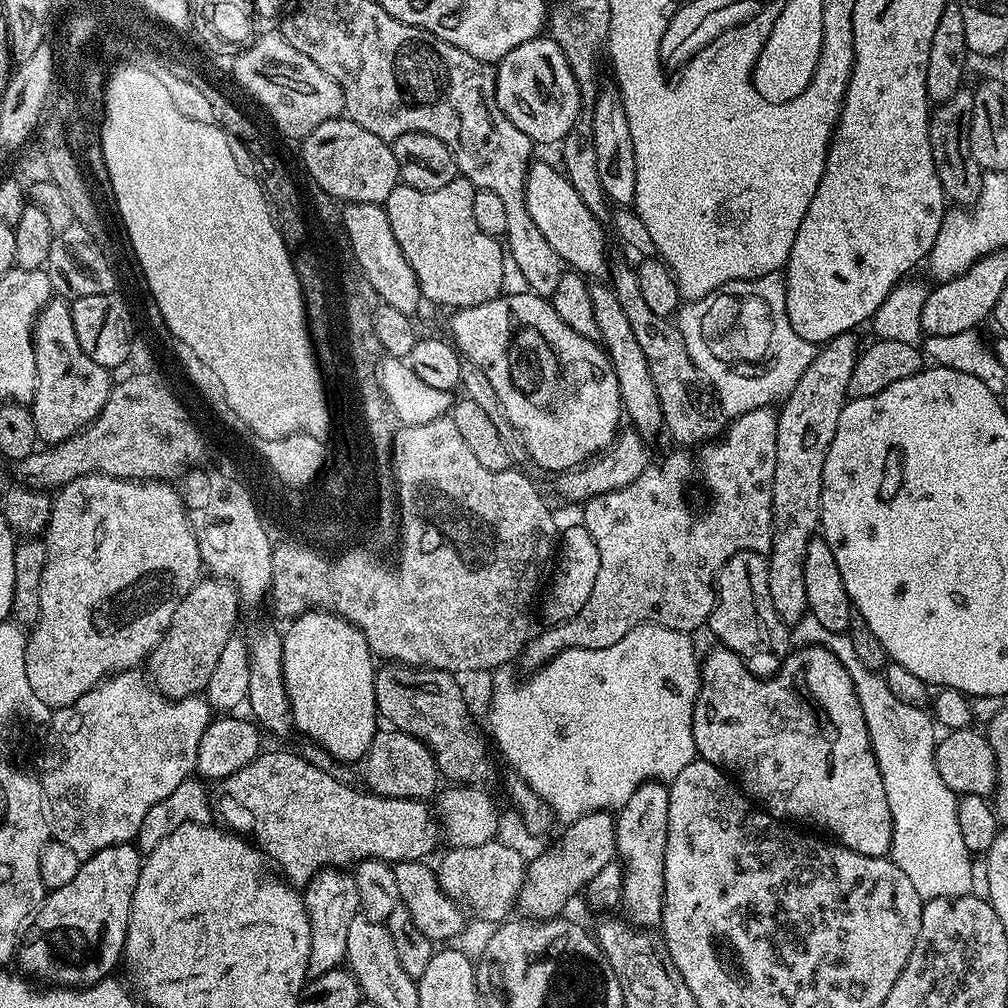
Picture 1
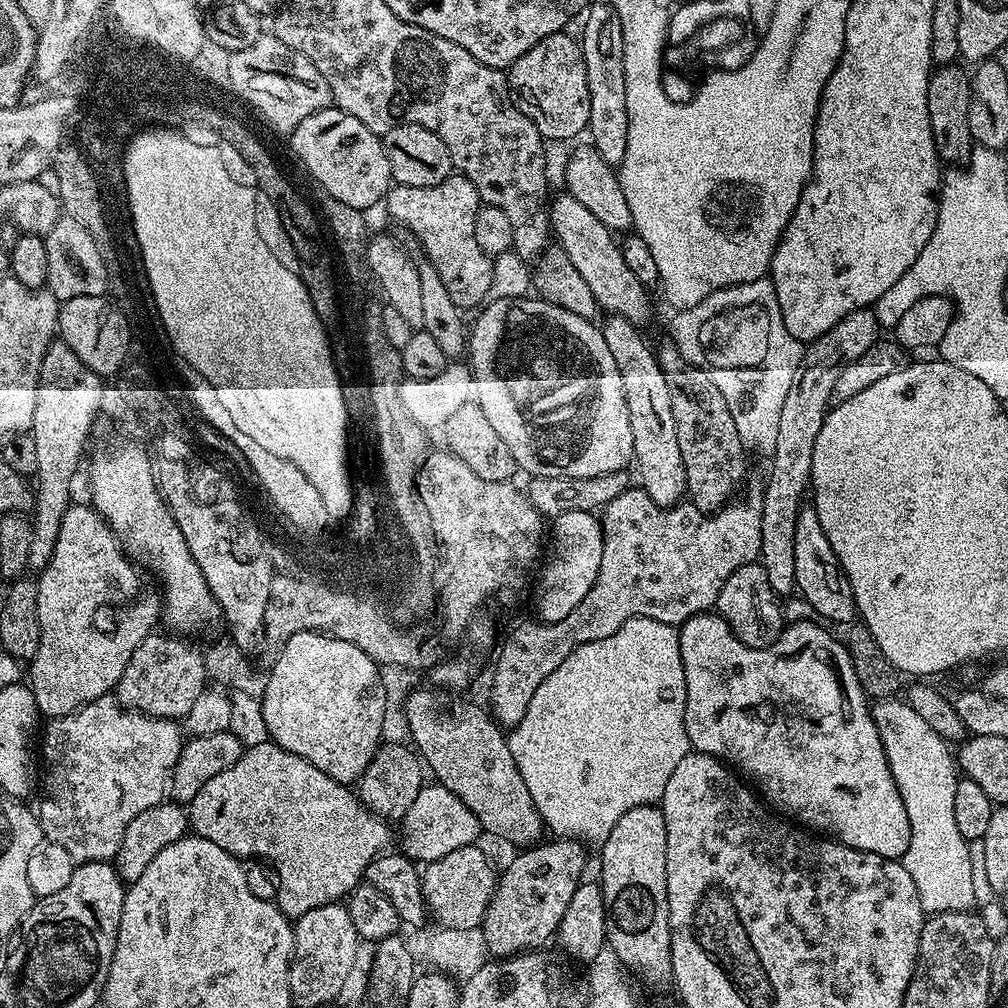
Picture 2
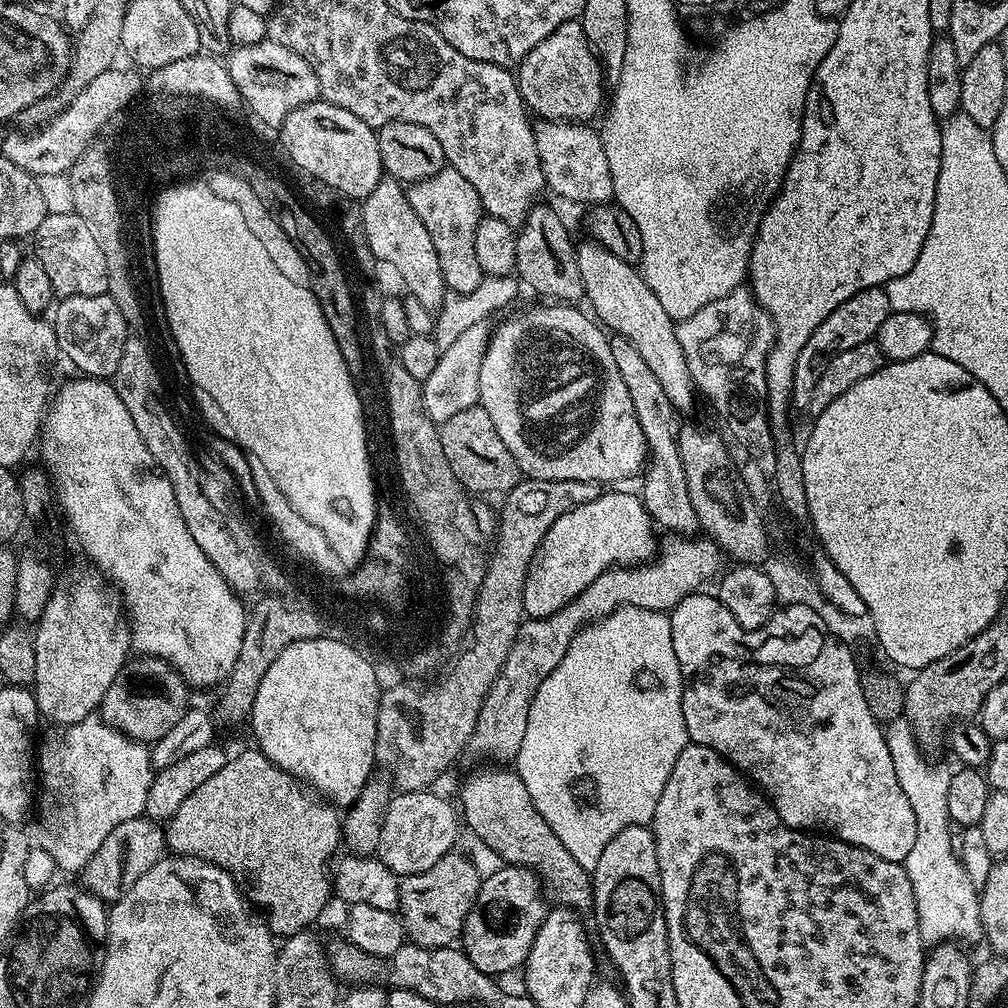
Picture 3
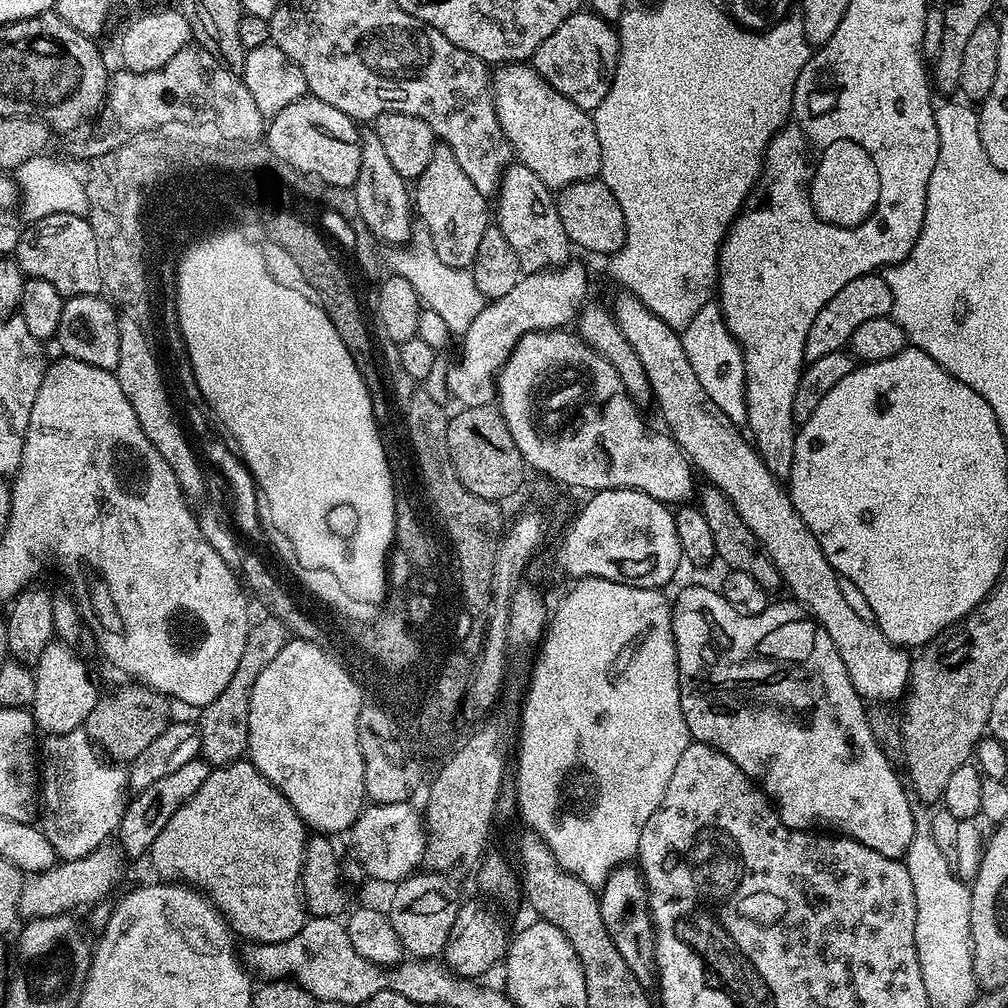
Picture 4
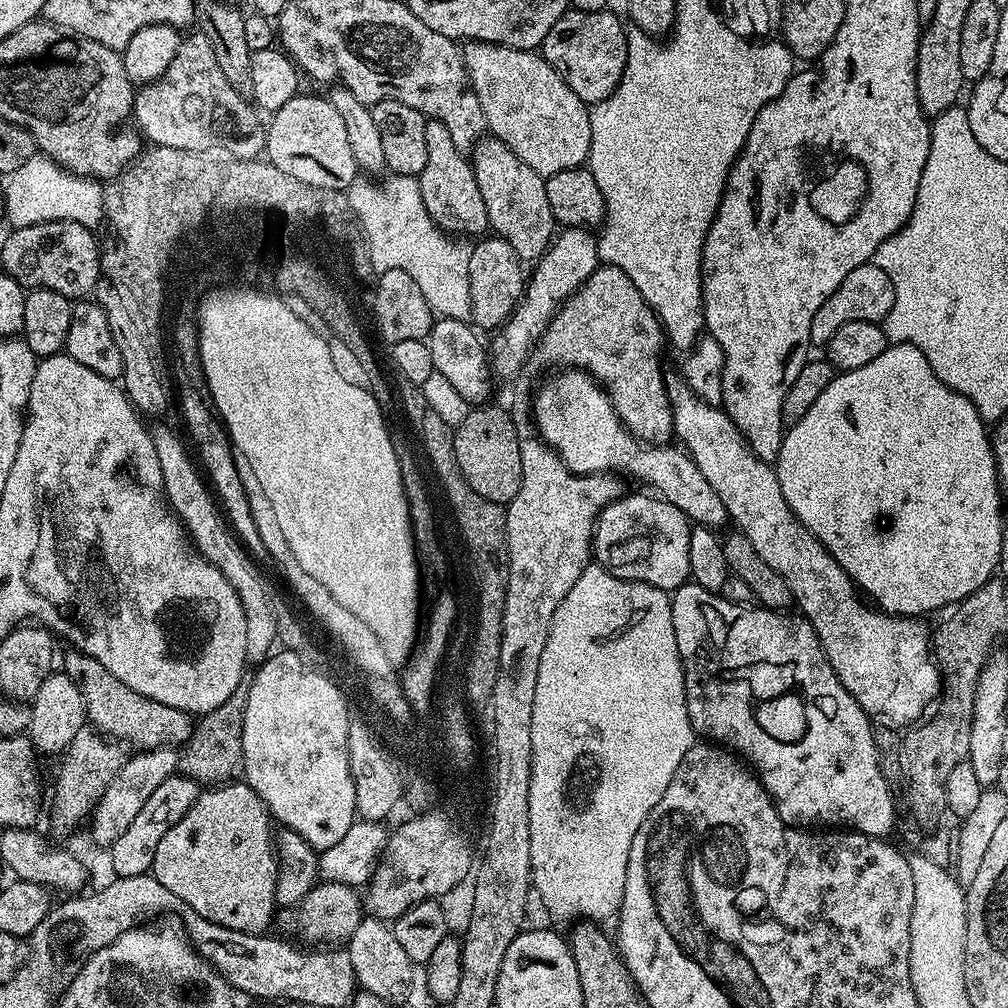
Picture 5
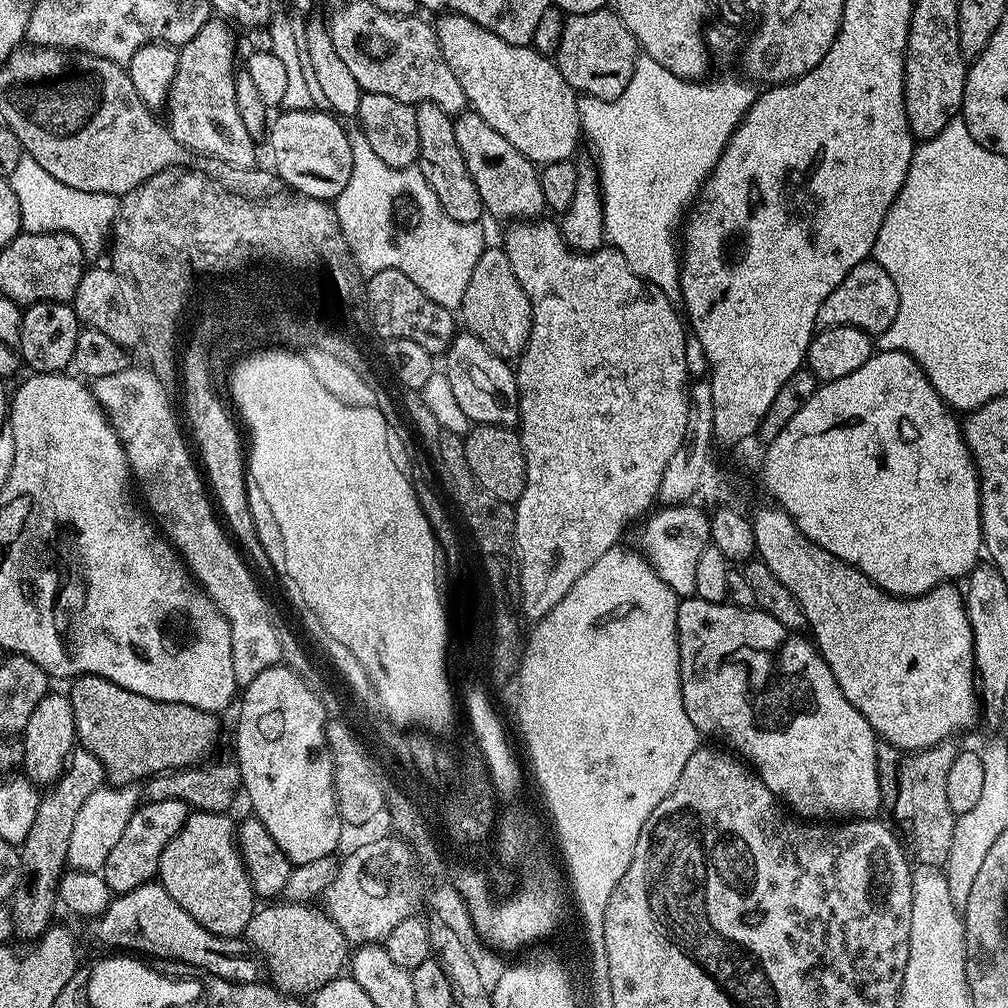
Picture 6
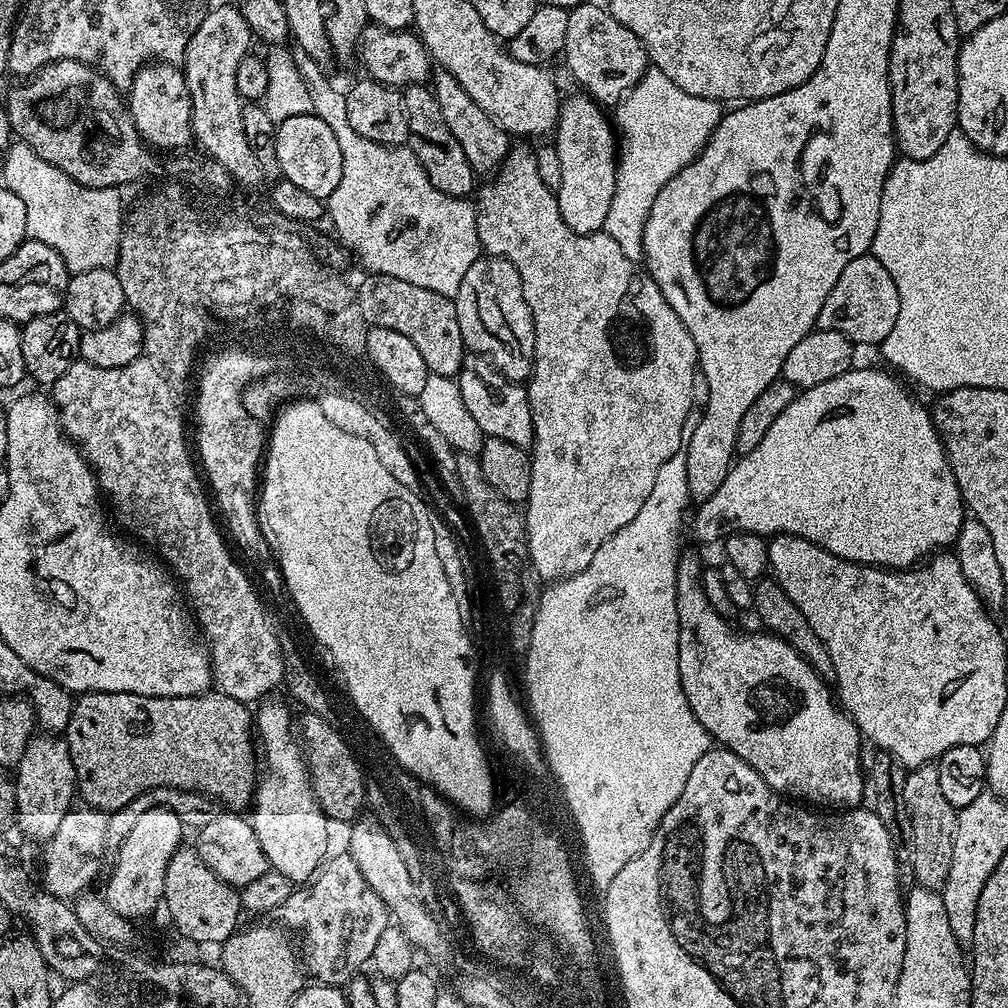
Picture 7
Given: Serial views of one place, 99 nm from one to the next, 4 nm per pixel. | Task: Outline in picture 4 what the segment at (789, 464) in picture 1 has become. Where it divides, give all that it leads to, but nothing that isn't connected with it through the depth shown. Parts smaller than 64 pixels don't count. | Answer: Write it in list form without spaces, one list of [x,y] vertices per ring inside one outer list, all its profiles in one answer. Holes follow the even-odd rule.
[[[869,274],[846,282],[846,286],[842,286],[842,290],[838,290],[838,294],[834,294],[834,298],[830,298],[830,302],[822,306],[822,310],[818,310],[818,318],[814,318],[810,334],[804,343],[805,361],[811,362],[831,352],[841,351],[851,341],[854,330],[862,326],[862,322],[870,322],[870,318],[887,316],[891,311],[892,291],[883,275]]]

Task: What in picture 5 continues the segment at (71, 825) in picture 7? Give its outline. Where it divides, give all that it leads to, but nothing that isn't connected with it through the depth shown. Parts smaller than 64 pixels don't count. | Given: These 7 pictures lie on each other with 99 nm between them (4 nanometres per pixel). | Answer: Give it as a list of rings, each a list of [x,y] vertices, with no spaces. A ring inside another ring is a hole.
[[[175,747],[170,748],[145,748],[129,755],[125,759],[122,770],[114,774],[114,782],[106,786],[99,804],[97,804],[90,817],[92,824],[92,840],[96,844],[111,846],[115,840],[122,838],[123,832],[134,822],[138,810],[146,803],[146,798],[166,782],[166,778],[177,775],[178,752]],[[136,755],[136,756],[132,756]]]

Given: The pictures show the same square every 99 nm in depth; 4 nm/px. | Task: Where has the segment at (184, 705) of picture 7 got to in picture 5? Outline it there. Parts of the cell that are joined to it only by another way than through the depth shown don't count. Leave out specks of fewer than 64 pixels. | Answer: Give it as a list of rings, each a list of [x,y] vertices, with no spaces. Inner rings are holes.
[[[68,650],[62,668],[72,679],[74,686],[80,688],[87,723],[103,736],[125,745],[133,744],[133,749],[136,750],[183,746],[191,738],[194,720],[189,713],[174,706],[166,706],[162,702],[154,702],[138,694],[138,690],[130,690],[126,682],[118,682],[114,674],[105,670],[102,662],[84,655],[83,652]]]

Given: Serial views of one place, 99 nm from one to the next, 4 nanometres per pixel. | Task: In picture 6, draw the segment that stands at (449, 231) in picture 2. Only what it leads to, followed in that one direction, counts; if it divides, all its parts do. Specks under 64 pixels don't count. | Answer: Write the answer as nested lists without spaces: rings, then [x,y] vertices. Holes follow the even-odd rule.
[[[434,102],[417,104],[415,110],[420,147],[418,167],[426,182],[430,182],[430,190],[438,194],[438,202],[442,202],[446,214],[450,214],[454,222],[479,221],[485,215],[484,203],[478,194],[478,186],[474,186],[474,178],[470,178],[470,170],[466,170],[462,150],[458,150],[458,142],[454,139],[453,117],[447,116]]]

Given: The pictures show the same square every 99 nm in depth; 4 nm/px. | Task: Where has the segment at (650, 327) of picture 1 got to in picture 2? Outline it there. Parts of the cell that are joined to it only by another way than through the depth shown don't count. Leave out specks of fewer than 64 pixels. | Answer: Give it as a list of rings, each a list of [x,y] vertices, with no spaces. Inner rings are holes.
[[[664,338],[660,345],[655,345],[654,351],[658,366],[662,366],[662,374],[666,374],[666,386],[670,390],[670,407],[674,410],[674,422],[678,426],[682,466],[686,466],[687,499],[698,510],[719,512],[741,491],[745,483],[746,449],[742,438],[738,438],[738,426],[734,426],[734,418],[730,418],[730,406],[726,406],[726,398],[722,398],[718,386],[710,382],[710,374],[686,362],[673,340]]]

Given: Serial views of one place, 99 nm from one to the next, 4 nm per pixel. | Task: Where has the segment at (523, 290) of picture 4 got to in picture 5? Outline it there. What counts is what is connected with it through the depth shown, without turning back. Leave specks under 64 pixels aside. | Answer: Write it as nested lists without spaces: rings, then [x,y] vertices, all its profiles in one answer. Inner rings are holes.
[[[561,227],[544,255],[535,261],[527,281],[522,302],[517,304],[511,316],[495,329],[496,336],[490,340],[490,363],[497,377],[512,376],[526,361],[540,336],[548,328],[556,311],[563,306],[601,267],[597,237],[587,228]]]

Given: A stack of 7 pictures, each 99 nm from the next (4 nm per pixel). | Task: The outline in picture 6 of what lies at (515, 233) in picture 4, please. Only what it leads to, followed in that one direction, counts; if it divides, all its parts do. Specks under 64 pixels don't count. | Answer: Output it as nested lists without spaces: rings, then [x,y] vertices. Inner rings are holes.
[[[465,110],[452,121],[454,139],[458,142],[458,150],[462,150],[462,158],[466,162],[466,170],[470,170],[470,178],[474,178],[474,186],[478,186],[478,194],[484,203],[484,211],[490,217],[497,216],[507,222],[527,222],[541,215],[546,205],[542,198],[540,173],[537,165],[526,159],[490,122],[471,110]]]

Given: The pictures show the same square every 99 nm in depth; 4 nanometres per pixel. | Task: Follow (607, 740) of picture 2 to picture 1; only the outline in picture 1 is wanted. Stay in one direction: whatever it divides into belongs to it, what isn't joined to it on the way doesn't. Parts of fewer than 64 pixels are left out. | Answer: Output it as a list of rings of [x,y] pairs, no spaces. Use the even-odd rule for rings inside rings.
[[[647,622],[634,626],[626,634],[626,638],[618,638],[618,642],[614,642],[614,646],[606,646],[602,650],[586,650],[585,648],[567,648],[565,652],[559,652],[558,655],[554,657],[553,660],[548,661],[547,664],[535,669],[531,673],[532,676],[529,678],[525,684],[516,684],[514,677],[508,673],[508,670],[500,670],[491,677],[492,680],[492,732],[491,735],[494,737],[494,744],[500,747],[500,752],[513,764],[515,775],[521,776],[521,778],[531,786],[534,791],[538,793],[540,797],[549,806],[552,807],[553,813],[557,817],[560,816],[564,819],[564,822],[571,822],[582,818],[586,814],[591,812],[602,812],[605,810],[619,810],[622,805],[630,798],[630,794],[634,794],[634,790],[638,790],[640,784],[645,784],[648,780],[658,780],[661,782],[671,782],[674,778],[678,778],[678,774],[682,774],[682,770],[686,770],[686,766],[690,766],[690,762],[694,759],[697,759],[696,747],[694,746],[694,730],[692,729],[692,719],[694,718],[694,702],[698,698],[698,690],[700,689],[700,665],[701,661],[696,660],[696,648],[692,645],[693,637],[687,632],[679,632],[678,630],[670,630],[666,626],[661,624],[649,624]]]

